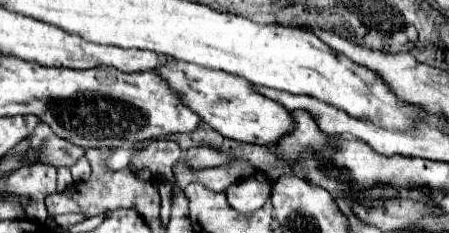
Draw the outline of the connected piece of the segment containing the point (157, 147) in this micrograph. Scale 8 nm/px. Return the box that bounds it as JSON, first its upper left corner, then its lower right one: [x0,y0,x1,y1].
[129,139,181,181]

